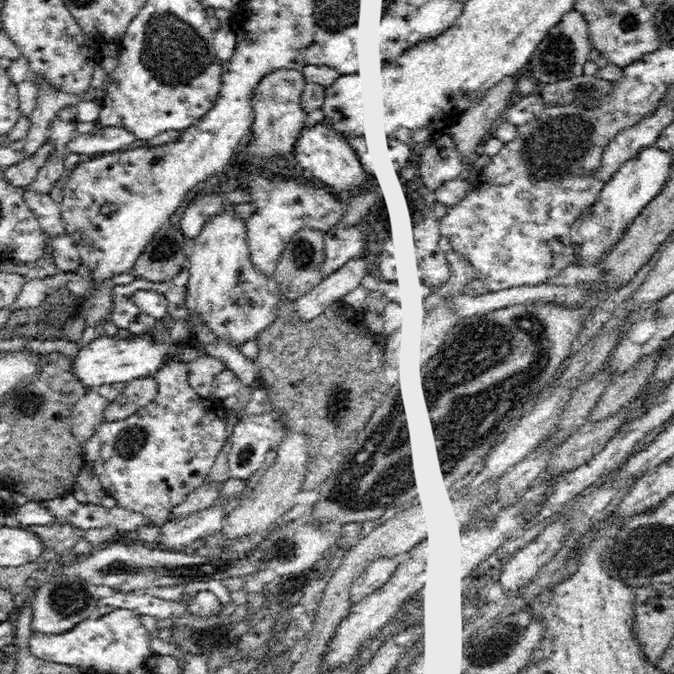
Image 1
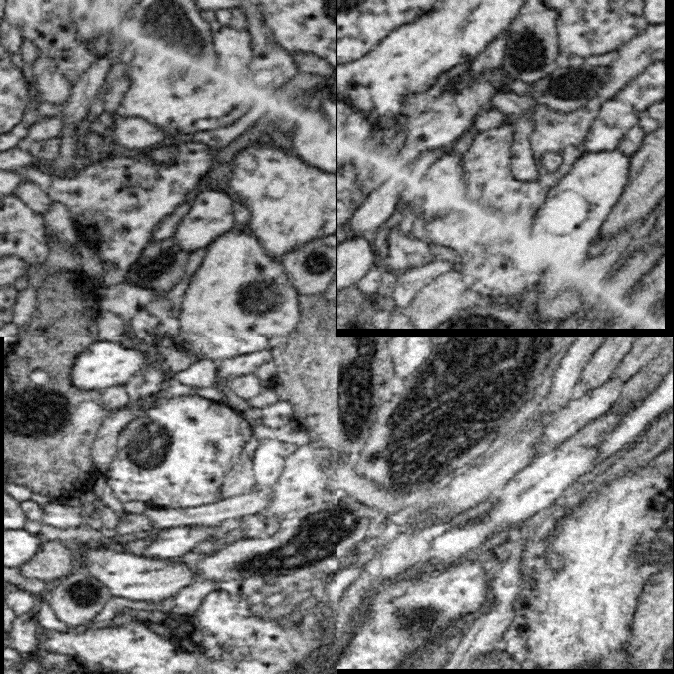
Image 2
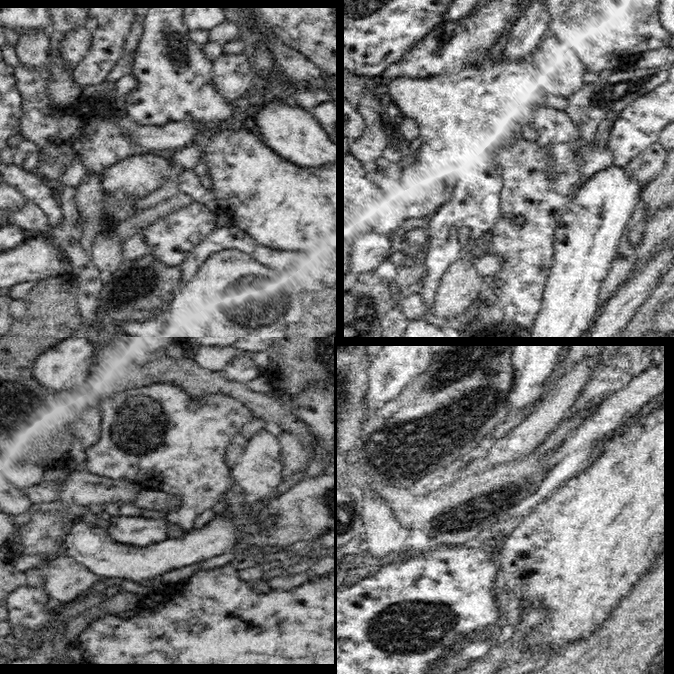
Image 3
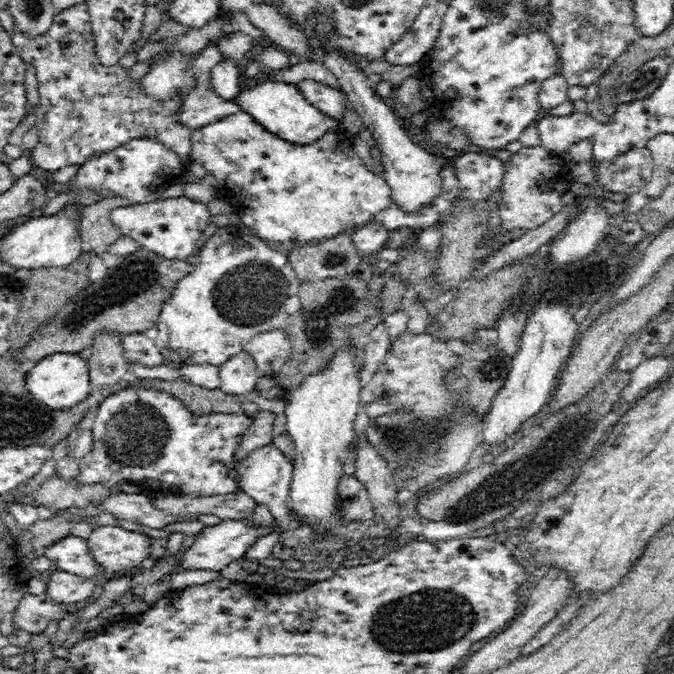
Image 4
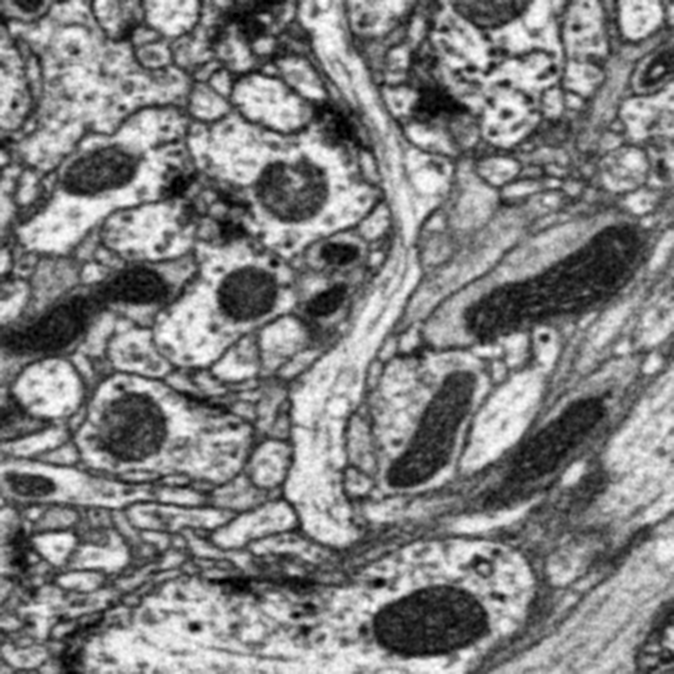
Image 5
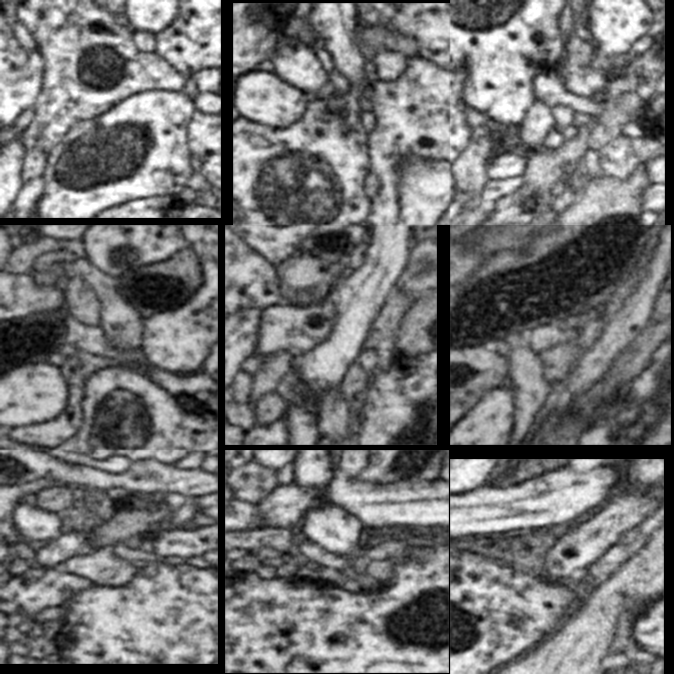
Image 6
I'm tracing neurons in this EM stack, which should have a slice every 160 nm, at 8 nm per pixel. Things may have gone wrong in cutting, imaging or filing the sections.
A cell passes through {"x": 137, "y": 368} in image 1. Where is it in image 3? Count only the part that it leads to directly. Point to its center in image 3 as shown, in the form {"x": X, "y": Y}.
{"x": 58, "y": 369}

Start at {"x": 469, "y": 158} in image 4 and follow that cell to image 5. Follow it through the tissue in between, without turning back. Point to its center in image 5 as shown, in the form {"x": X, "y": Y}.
{"x": 498, "y": 170}

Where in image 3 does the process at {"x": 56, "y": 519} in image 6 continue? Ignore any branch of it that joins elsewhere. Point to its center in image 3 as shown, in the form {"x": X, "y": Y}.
{"x": 88, "y": 544}

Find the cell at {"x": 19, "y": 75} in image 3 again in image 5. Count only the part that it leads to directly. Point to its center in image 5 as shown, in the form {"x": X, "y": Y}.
{"x": 90, "y": 82}

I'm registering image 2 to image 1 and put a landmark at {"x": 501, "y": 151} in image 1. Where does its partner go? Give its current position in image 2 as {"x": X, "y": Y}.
{"x": 475, "y": 140}

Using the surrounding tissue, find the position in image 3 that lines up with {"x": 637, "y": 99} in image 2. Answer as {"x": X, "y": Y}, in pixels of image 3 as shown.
{"x": 662, "y": 108}

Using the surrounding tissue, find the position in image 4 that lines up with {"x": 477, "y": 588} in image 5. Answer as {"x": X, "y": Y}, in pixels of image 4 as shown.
{"x": 477, "y": 588}

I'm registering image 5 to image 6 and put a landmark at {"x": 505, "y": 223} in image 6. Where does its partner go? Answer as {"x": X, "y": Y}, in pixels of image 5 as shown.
{"x": 514, "y": 223}

